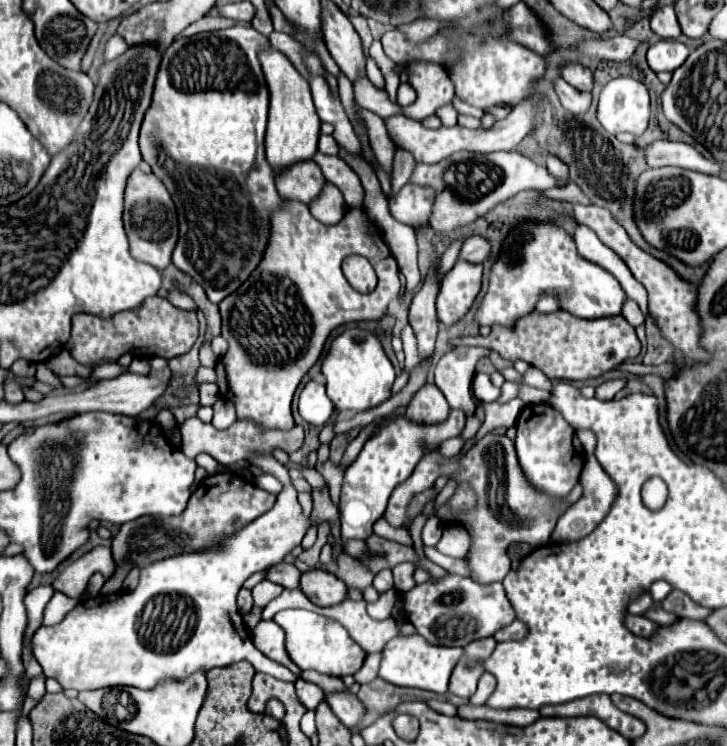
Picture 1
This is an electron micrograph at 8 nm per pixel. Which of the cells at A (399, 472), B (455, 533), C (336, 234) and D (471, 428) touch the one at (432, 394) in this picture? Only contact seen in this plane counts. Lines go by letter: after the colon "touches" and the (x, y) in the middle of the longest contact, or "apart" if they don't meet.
A: touches (427, 424)
B: apart
C: apart
D: apart

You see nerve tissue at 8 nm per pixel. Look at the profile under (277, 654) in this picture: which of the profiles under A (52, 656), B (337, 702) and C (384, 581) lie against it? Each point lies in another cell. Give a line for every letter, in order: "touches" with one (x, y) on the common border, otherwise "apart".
A: touches (268, 656)
B: apart
C: apart

